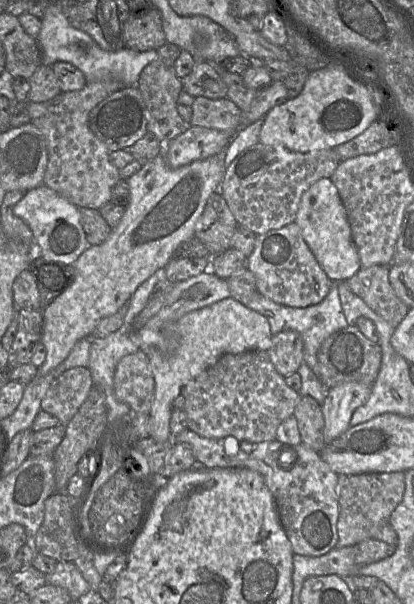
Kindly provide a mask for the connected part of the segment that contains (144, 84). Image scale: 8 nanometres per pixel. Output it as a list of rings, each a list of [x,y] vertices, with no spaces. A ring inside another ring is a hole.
[[[165,43],[157,52],[157,58],[142,70],[136,86],[141,92],[147,109],[147,131],[154,134],[164,144],[183,133],[188,124],[177,110],[177,99],[183,90],[183,84],[176,75],[174,64],[181,49],[177,45]]]

